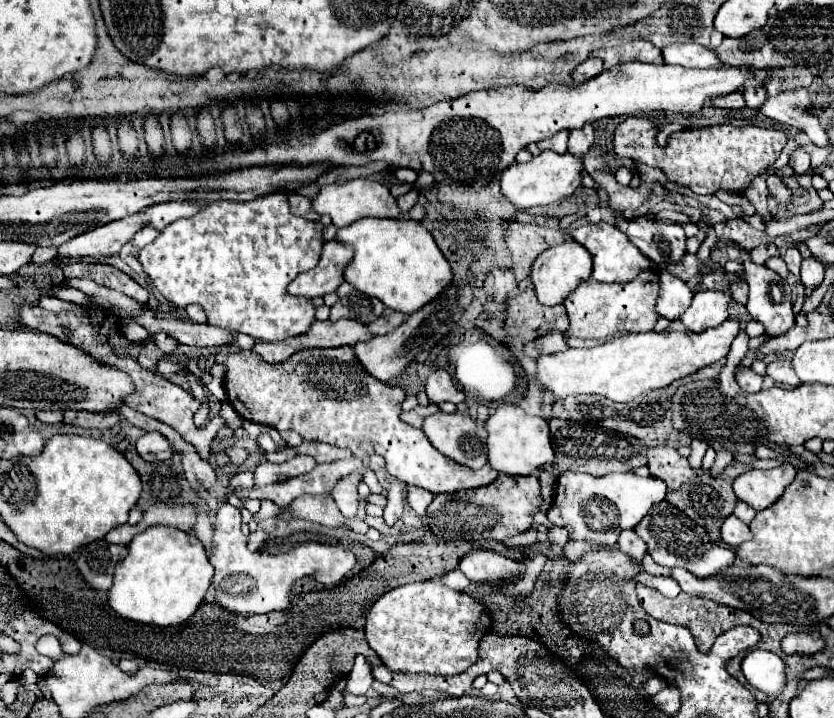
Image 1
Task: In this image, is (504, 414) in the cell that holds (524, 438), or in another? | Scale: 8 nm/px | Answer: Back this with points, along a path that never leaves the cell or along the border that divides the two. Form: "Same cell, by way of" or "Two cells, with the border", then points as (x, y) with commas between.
Same cell, by way of (520, 422)

